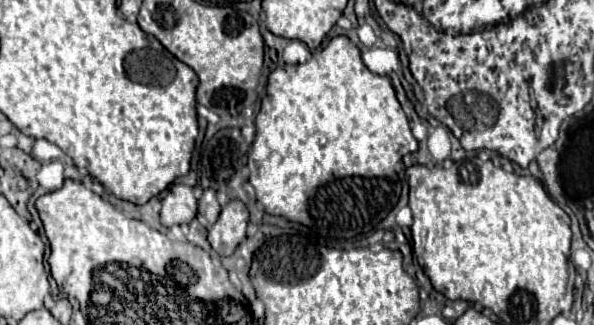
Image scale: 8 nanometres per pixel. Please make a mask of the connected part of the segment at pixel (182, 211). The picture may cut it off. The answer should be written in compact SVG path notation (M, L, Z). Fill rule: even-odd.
M174 183L168 187L166 197L162 199L162 211L160 211L160 223L166 227L190 223L196 217L196 197L192 193L192 187Z

